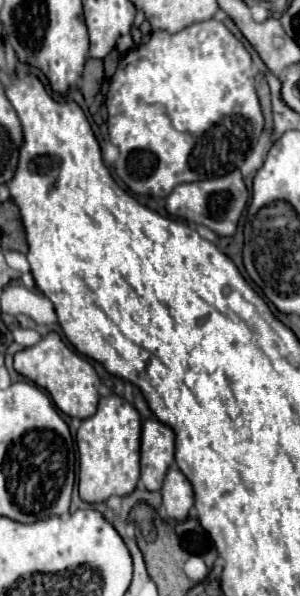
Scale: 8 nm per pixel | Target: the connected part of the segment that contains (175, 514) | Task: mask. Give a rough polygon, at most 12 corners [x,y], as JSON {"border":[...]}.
{"border":[[181,469],[167,471],[161,495],[171,521],[193,507],[193,487]]}

